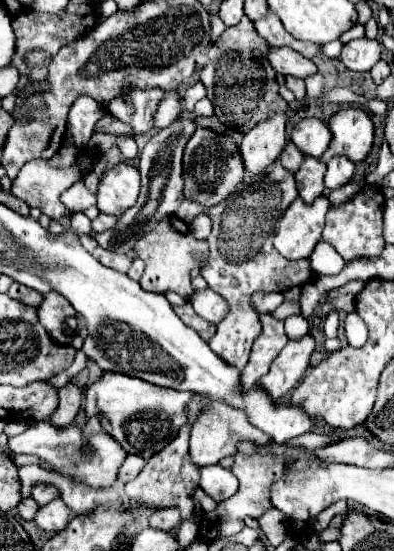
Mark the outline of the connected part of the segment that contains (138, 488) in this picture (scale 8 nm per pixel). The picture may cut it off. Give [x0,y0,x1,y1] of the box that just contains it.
[125,424,199,522]

